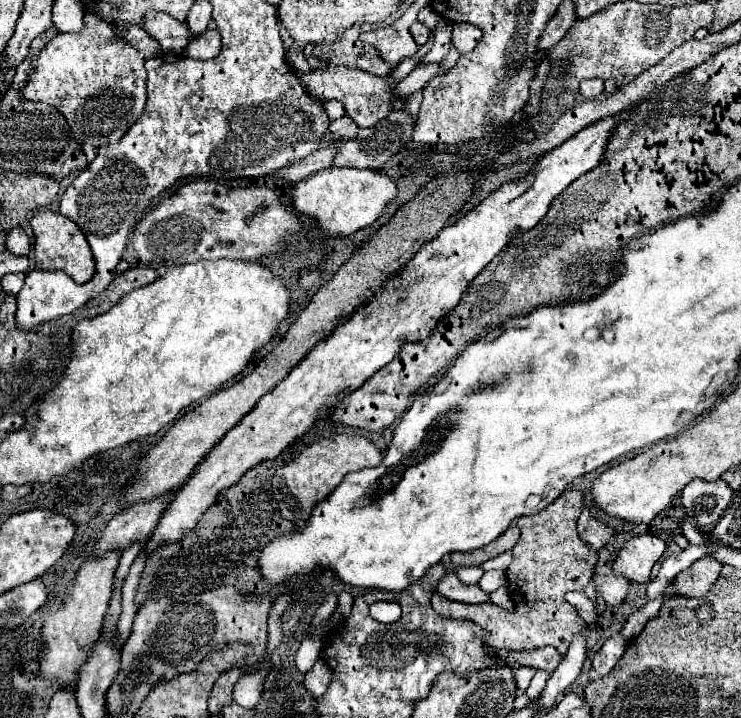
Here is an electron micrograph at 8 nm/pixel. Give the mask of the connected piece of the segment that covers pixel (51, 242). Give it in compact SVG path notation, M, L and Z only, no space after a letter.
M40 212L32 218L30 224L32 224L34 236L36 236L36 244L34 244L36 268L40 268L40 270L62 270L78 284L84 284L94 276L94 272L96 272L94 262L96 260L92 256L90 244L86 240L86 236L82 234L82 230L70 218L66 218L58 212Z

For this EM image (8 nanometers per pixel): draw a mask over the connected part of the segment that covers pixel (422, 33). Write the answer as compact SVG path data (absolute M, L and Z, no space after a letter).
M416 22L416 24L410 28L410 32L412 32L412 36L414 36L414 40L416 40L418 46L424 46L424 44L428 42L428 38L432 36L432 30L430 30L424 22Z

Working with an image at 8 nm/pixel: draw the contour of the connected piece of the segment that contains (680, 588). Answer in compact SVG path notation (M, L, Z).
M704 556L700 560L696 560L690 568L680 572L672 580L672 586L676 586L676 592L682 596L702 598L714 584L714 580L720 576L720 568L722 568L722 564L716 558Z

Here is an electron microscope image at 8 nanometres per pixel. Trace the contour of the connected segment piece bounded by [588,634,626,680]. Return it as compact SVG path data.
M616 634L616 636L608 638L604 642L604 646L598 650L596 658L592 660L588 680L598 680L600 676L606 676L614 668L614 664L622 658L624 648L626 648L626 640L624 640L622 634Z

